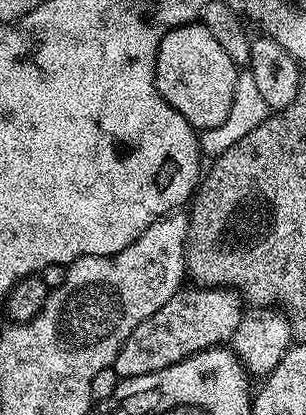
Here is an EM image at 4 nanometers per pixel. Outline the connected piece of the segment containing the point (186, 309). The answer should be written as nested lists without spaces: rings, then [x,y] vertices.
[[[184,286],[165,302],[165,306],[161,306],[161,310],[149,314],[149,318],[125,338],[113,365],[115,373],[123,380],[132,380],[165,370],[206,348],[226,345],[237,326],[241,326],[244,315],[244,301],[239,293],[229,288]]]

